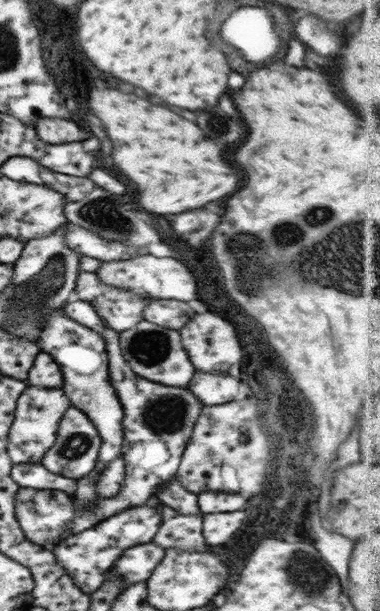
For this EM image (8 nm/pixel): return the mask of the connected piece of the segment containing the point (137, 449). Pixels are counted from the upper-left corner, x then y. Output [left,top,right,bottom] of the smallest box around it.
[63,300,204,535]

